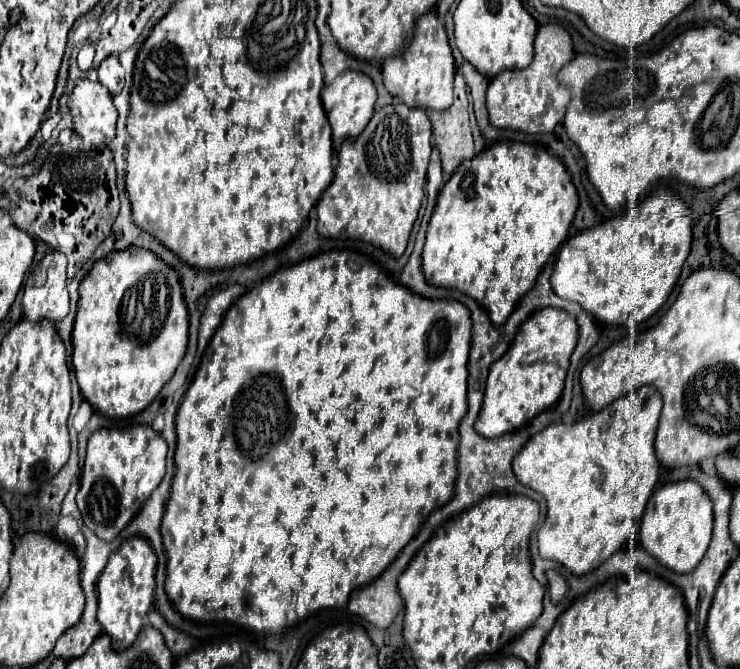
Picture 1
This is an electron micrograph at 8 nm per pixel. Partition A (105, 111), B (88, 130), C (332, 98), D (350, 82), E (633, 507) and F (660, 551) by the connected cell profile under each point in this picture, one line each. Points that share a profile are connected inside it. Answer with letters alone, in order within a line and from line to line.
A B
C D
E
F

